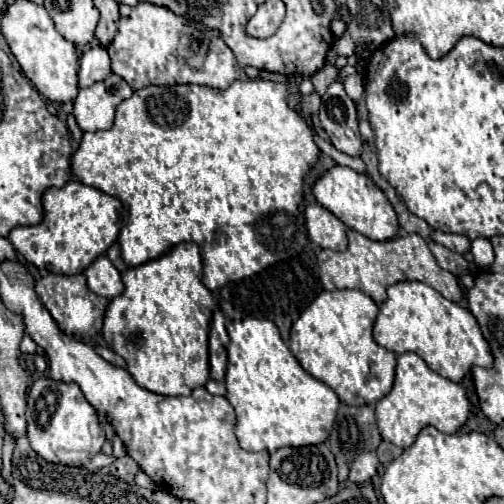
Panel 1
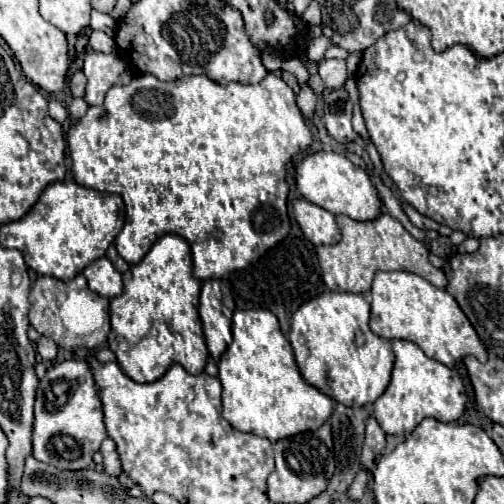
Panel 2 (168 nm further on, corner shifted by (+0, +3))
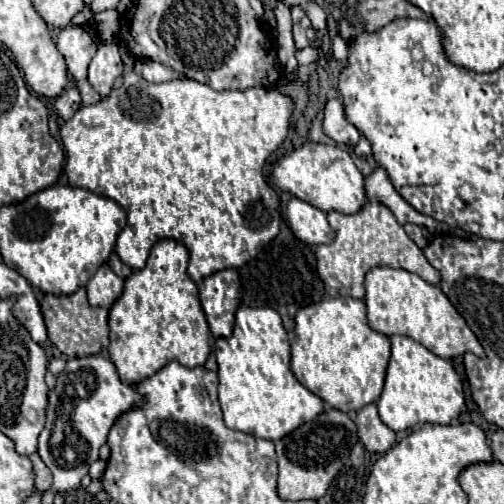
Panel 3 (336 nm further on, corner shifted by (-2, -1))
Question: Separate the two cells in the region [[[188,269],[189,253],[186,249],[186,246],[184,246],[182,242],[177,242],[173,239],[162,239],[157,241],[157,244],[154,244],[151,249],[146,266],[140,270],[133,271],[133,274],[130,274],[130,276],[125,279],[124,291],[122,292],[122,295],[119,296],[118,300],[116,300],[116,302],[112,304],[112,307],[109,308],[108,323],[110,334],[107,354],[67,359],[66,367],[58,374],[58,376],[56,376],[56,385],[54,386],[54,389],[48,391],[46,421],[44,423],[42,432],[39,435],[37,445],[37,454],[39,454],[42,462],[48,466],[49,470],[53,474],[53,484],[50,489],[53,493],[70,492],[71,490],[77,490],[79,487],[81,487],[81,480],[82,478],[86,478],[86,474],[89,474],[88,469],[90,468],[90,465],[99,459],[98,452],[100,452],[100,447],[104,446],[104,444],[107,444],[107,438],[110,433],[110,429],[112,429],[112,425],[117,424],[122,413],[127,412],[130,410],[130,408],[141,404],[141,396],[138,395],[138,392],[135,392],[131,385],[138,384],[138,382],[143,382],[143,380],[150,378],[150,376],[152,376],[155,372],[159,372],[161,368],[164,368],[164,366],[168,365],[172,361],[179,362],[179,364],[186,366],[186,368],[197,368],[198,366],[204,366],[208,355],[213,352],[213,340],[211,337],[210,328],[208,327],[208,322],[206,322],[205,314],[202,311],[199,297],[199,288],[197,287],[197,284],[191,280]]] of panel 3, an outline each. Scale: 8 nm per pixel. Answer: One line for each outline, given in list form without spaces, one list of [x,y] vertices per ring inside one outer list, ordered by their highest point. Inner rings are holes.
[[[162,239],[151,249],[146,266],[125,279],[124,291],[109,308],[107,354],[120,380],[134,385],[175,361],[186,368],[204,366],[213,340],[202,311],[199,288],[189,276],[189,253],[182,242]]]
[[[108,354],[67,359],[66,367],[56,376],[54,389],[48,391],[46,421],[37,445],[37,454],[53,474],[53,484],[50,490],[53,493],[64,493],[81,487],[81,480],[89,474],[90,465],[99,459],[100,447],[107,444],[112,425],[117,424],[122,413],[139,404],[141,404],[141,396],[131,385],[124,384],[120,380]]]

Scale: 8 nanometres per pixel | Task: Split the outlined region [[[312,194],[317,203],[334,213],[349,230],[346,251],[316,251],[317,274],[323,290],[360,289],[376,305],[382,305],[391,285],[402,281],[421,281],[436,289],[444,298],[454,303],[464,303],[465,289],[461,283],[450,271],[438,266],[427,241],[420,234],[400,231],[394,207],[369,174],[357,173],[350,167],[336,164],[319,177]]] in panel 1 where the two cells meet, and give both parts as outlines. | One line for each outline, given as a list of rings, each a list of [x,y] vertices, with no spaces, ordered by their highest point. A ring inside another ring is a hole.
[[[337,164],[321,175],[312,188],[315,201],[334,213],[347,229],[354,229],[372,241],[388,241],[399,235],[396,211],[384,191],[374,184],[369,174],[357,173]]]
[[[349,229],[347,237],[349,243],[346,251],[331,251],[331,249],[316,251],[317,274],[323,290],[360,289],[371,297],[376,305],[382,305],[387,299],[387,290],[391,285],[402,281],[421,281],[436,289],[444,298],[454,303],[464,303],[465,289],[450,271],[438,266],[427,241],[424,241],[420,234],[400,231],[394,239],[372,241],[362,233]]]

